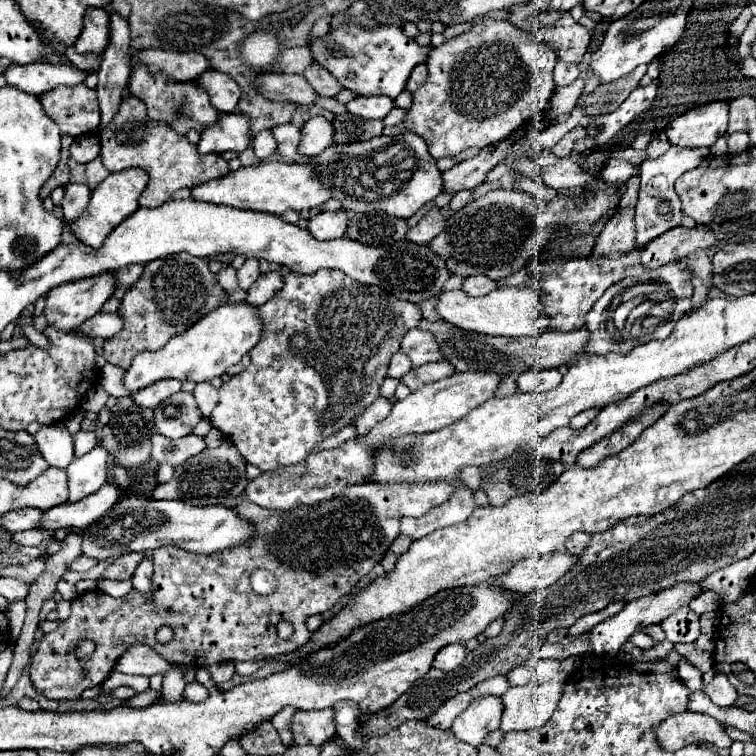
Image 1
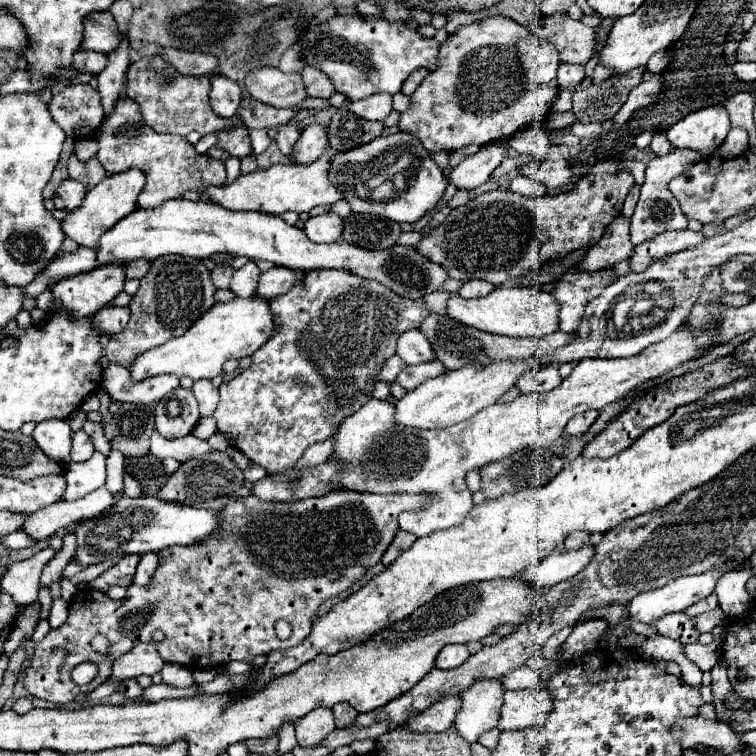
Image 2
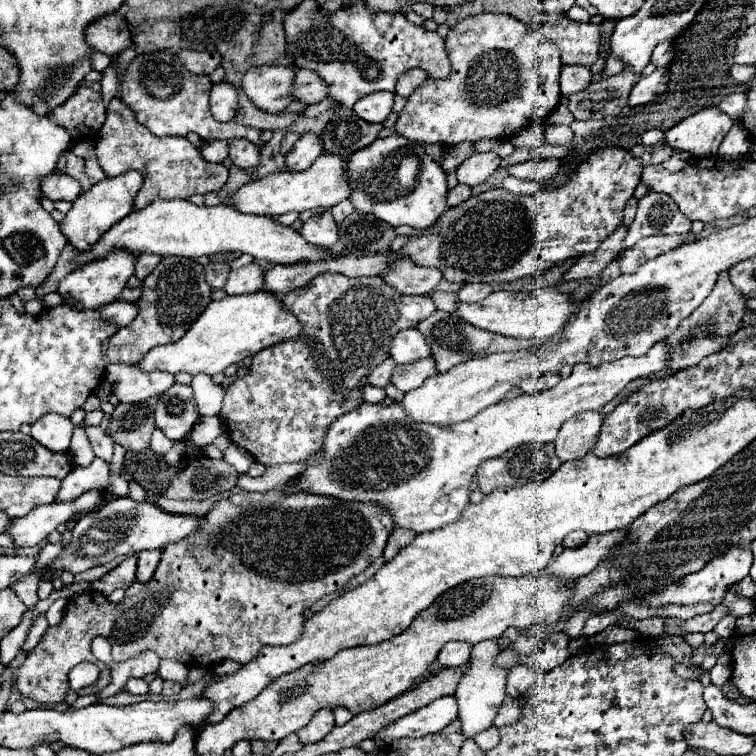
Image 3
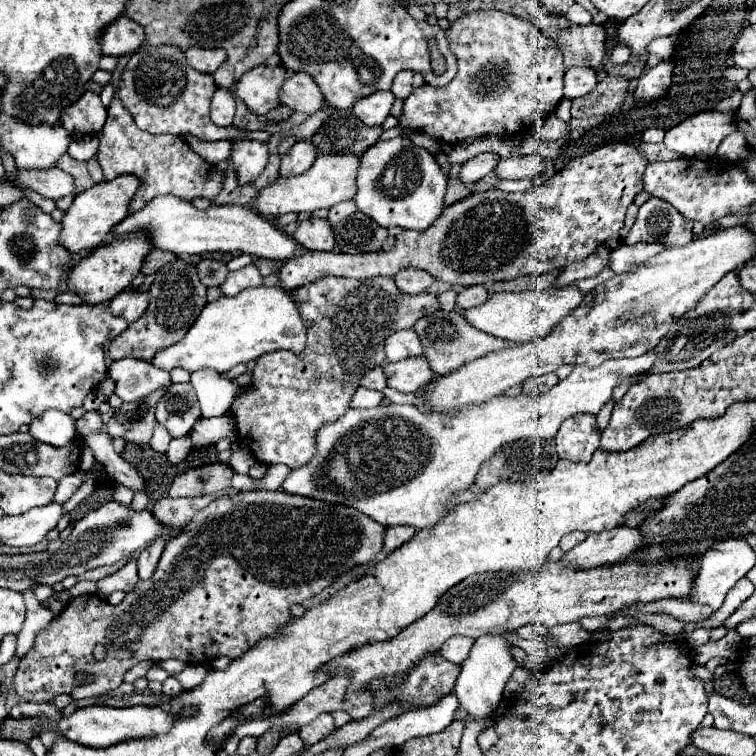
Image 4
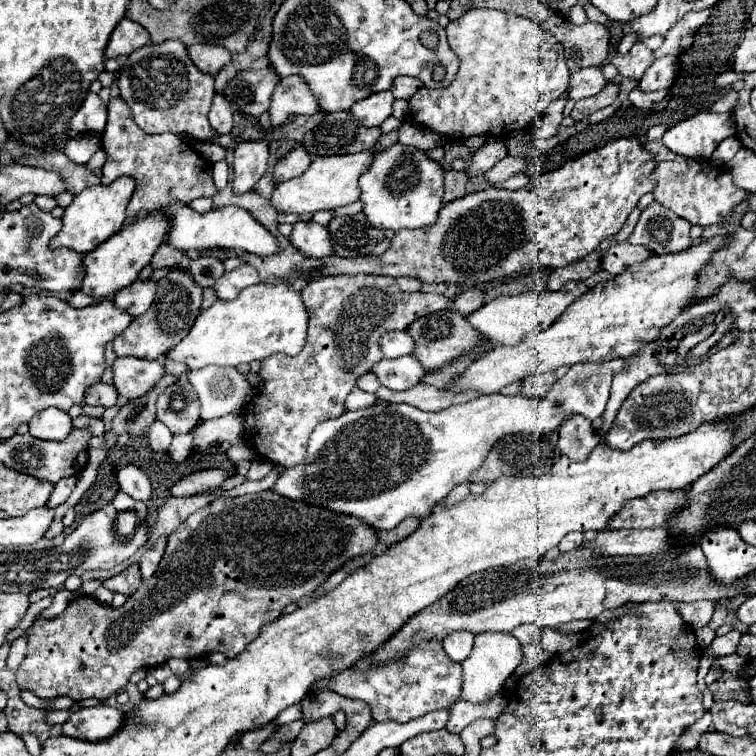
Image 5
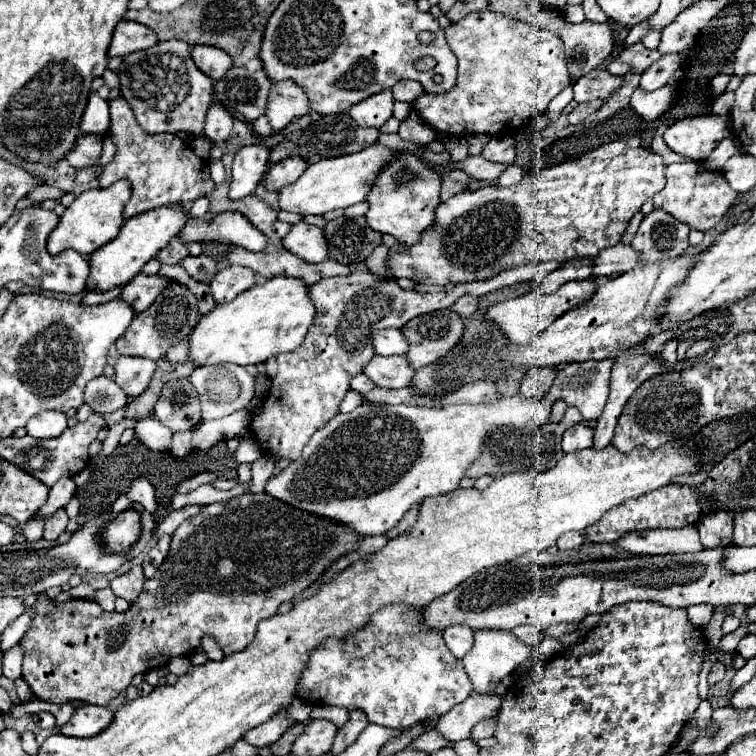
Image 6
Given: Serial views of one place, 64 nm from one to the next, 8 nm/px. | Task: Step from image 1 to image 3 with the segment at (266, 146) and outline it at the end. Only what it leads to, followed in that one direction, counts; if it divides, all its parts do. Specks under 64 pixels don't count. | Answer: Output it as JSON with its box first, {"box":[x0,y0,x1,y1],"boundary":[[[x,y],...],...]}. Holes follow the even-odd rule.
{"box":[120,50,262,146],"boundary":[[[168,50],[144,52],[138,54],[124,72],[120,82],[120,100],[134,110],[136,120],[144,124],[156,136],[186,136],[188,132],[196,132],[202,140],[230,140],[230,138],[248,138],[250,142],[262,146],[260,130],[248,126],[222,126],[210,114],[208,98],[210,98],[212,80],[210,76],[200,76],[188,72],[180,60]]]}

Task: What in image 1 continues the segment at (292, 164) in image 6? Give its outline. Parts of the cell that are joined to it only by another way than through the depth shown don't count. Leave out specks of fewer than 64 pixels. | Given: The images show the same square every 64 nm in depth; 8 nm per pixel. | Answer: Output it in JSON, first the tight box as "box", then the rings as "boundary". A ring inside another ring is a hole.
{"box":[298,116,332,156],"boundary":[[[322,116],[310,118],[302,126],[302,138],[298,144],[298,150],[302,156],[318,156],[318,152],[324,152],[332,144],[332,122],[328,122]]]}

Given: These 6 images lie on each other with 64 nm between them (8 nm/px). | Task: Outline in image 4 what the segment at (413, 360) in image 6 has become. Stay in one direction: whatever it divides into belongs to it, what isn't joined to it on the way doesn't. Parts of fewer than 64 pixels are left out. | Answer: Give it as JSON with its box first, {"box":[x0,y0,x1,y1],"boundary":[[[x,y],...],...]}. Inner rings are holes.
{"box":[414,310,516,376],"boundary":[[[438,310],[438,312],[430,314],[430,316],[420,318],[414,324],[414,332],[420,336],[420,342],[424,344],[424,358],[428,360],[432,372],[438,374],[438,376],[444,376],[444,374],[456,370],[456,368],[460,368],[460,364],[464,364],[468,360],[476,360],[476,358],[480,358],[480,356],[484,356],[488,352],[508,348],[508,346],[516,346],[514,342],[504,342],[504,340],[498,340],[498,338],[494,338],[494,336],[490,336],[486,332],[476,330],[456,310],[452,310],[452,312]]]}

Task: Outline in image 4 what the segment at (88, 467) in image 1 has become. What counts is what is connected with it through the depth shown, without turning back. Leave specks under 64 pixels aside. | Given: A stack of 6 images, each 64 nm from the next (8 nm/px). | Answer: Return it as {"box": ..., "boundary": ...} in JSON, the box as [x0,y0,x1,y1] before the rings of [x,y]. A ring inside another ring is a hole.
{"box":[54,472,82,504],"boundary":[[[74,472],[72,476],[64,476],[58,482],[58,488],[56,488],[56,494],[54,494],[54,502],[64,504],[78,490],[80,484],[82,484],[82,472]]]}

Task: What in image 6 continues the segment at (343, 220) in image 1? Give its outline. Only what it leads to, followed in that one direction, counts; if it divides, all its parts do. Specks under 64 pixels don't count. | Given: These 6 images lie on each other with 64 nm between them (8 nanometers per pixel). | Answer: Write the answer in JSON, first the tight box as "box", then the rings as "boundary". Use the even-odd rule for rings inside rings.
{"box":[282,222,328,264],"boundary":[[[306,222],[294,224],[292,230],[284,236],[282,244],[284,248],[288,248],[288,252],[310,264],[318,264],[328,256],[324,232],[318,226],[310,226]]]}

